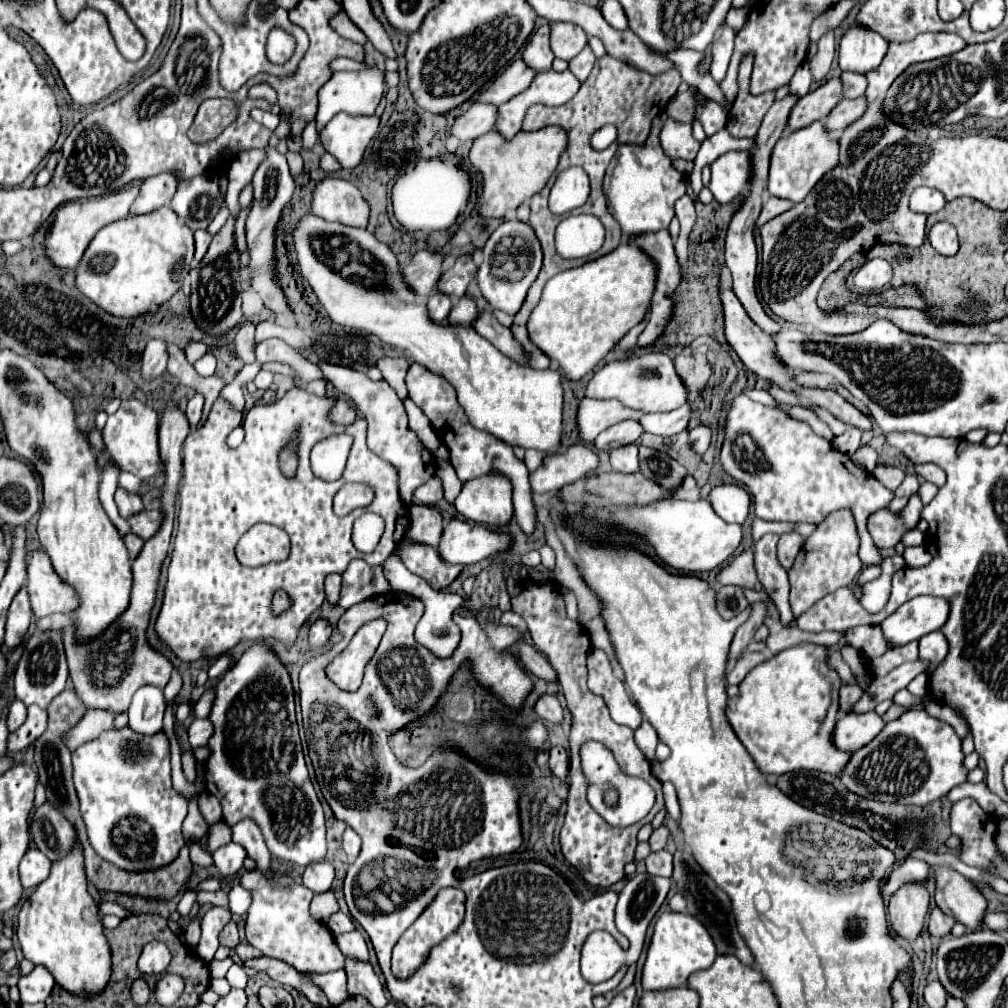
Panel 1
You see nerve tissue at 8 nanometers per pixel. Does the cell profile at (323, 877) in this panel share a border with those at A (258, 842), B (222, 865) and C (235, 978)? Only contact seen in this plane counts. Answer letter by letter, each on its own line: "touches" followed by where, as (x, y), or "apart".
A: apart
B: apart
C: apart

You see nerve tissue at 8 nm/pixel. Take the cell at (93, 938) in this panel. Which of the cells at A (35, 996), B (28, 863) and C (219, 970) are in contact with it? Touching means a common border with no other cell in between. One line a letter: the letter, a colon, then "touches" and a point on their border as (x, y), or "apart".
A: touches (47, 971)
B: touches (47, 876)
C: apart

